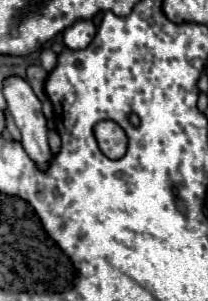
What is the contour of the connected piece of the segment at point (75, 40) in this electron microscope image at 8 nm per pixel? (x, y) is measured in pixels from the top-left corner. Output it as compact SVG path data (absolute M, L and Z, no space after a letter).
M89 19L75 21L71 27L63 31L63 41L69 49L85 49L95 37L95 25Z

